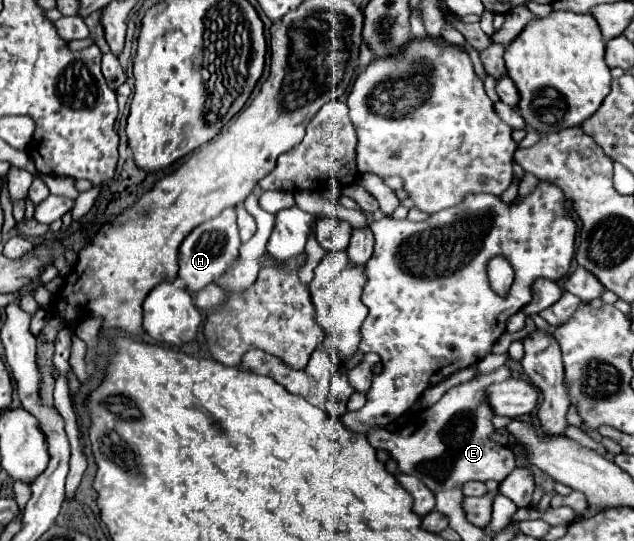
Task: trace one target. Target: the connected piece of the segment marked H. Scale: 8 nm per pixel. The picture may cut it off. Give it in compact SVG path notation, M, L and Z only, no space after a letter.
M232 206L232 208L222 210L222 214L216 216L214 220L208 220L196 226L196 230L192 230L184 238L178 250L178 266L180 266L178 278L186 284L188 290L198 292L200 288L218 280L224 274L224 270L238 256L238 250L240 250L240 236L238 236L238 226L236 226L236 208Z

